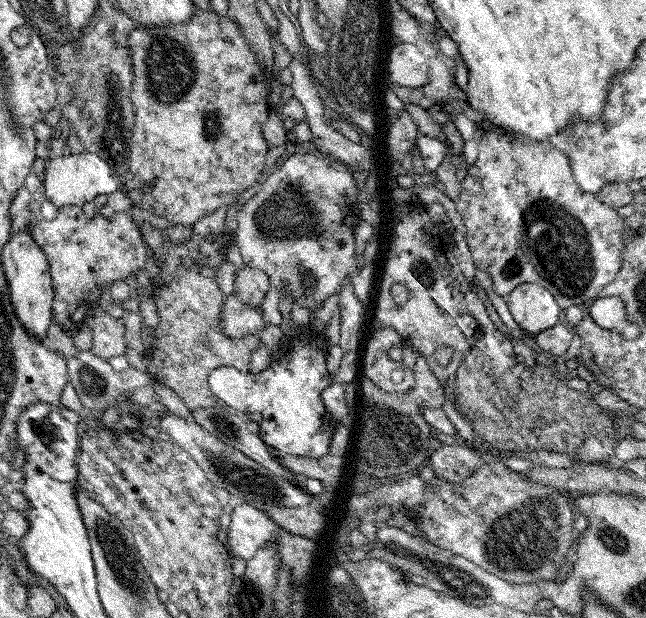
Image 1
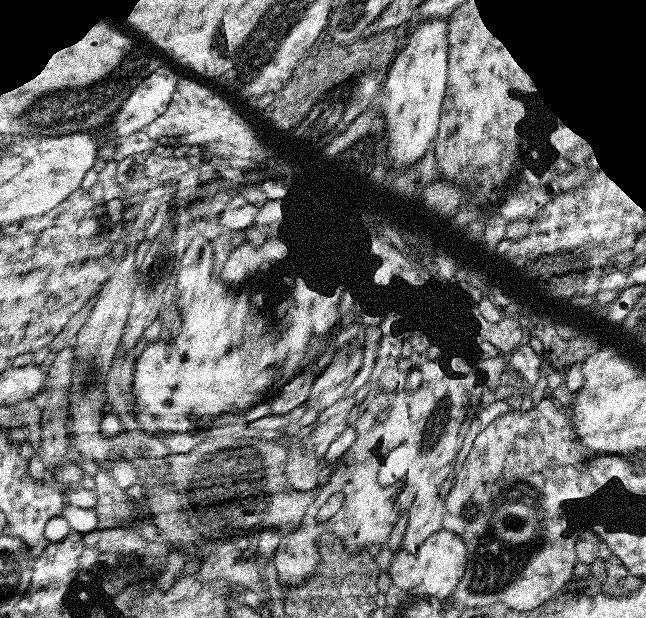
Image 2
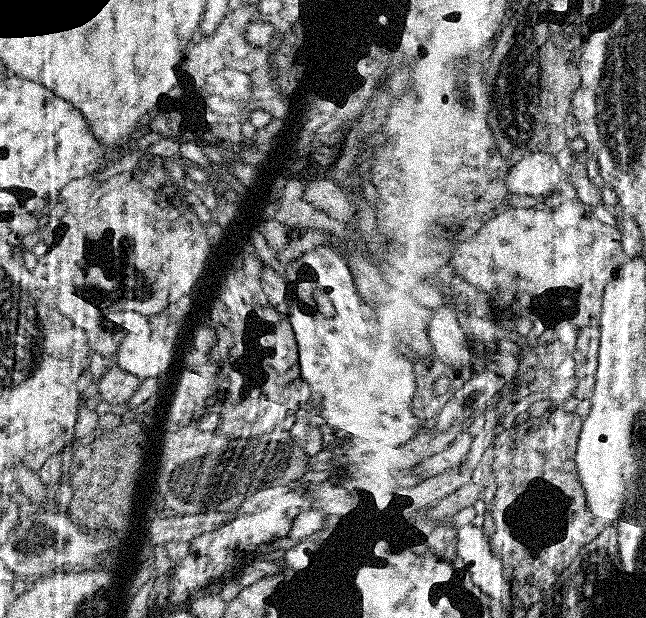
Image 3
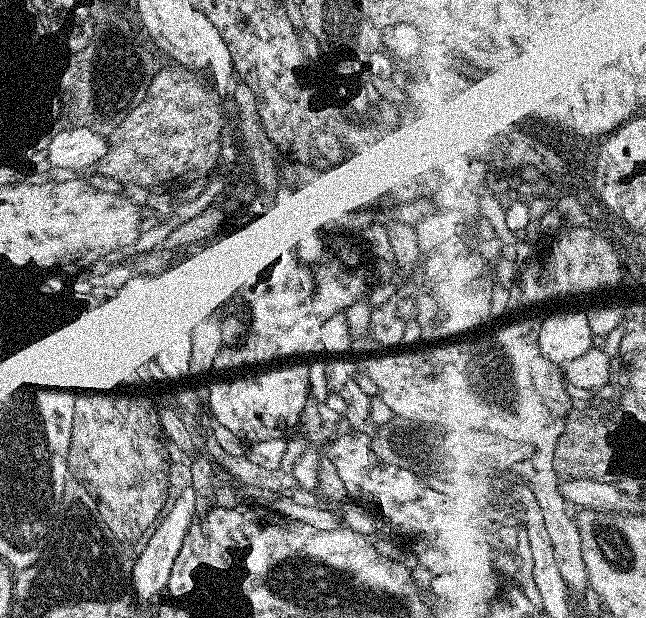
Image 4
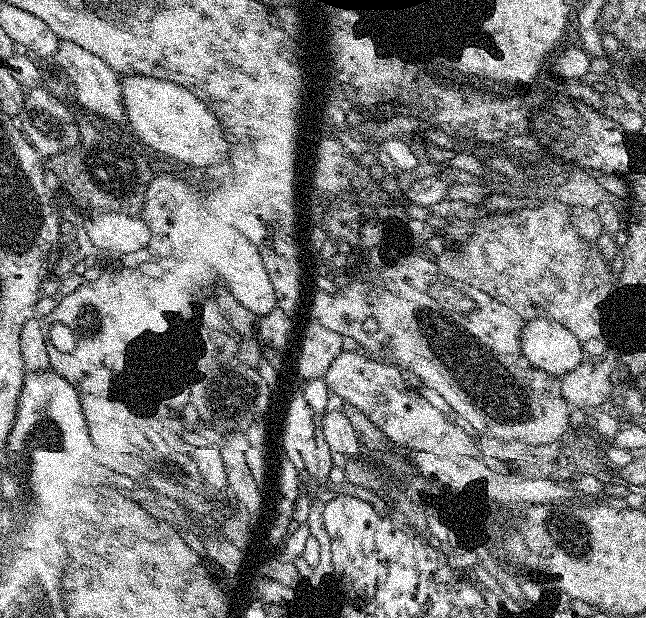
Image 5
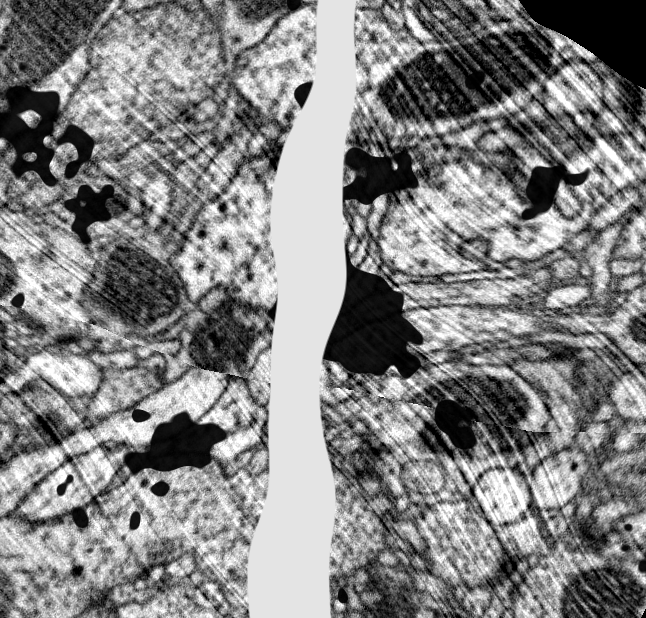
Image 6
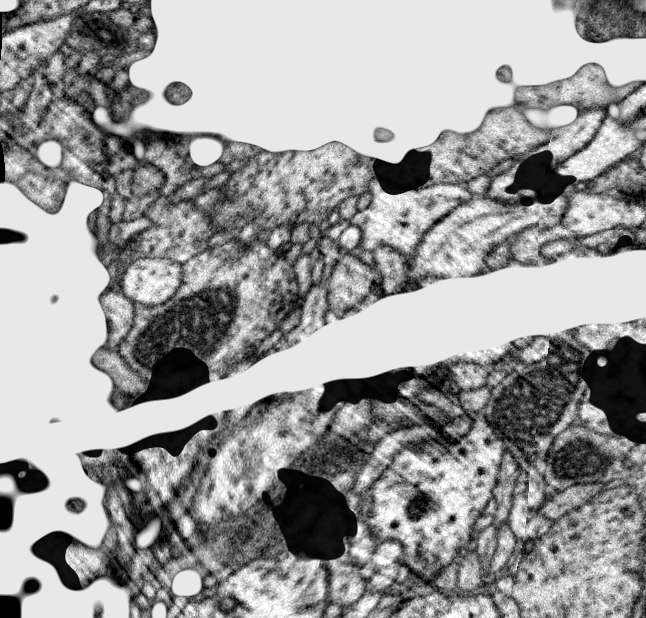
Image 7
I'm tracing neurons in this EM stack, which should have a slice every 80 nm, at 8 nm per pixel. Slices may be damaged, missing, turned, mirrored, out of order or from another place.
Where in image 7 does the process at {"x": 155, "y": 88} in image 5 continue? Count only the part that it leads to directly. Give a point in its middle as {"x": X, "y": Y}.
{"x": 564, "y": 135}

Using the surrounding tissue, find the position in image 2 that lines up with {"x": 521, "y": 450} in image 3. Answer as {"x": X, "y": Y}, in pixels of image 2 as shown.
{"x": 85, "y": 248}

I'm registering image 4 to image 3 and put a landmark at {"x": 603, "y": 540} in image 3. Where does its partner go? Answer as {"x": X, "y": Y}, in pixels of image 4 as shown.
{"x": 78, "y": 485}

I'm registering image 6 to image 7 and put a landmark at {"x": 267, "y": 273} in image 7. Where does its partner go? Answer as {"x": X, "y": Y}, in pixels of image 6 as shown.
{"x": 399, "y": 438}

